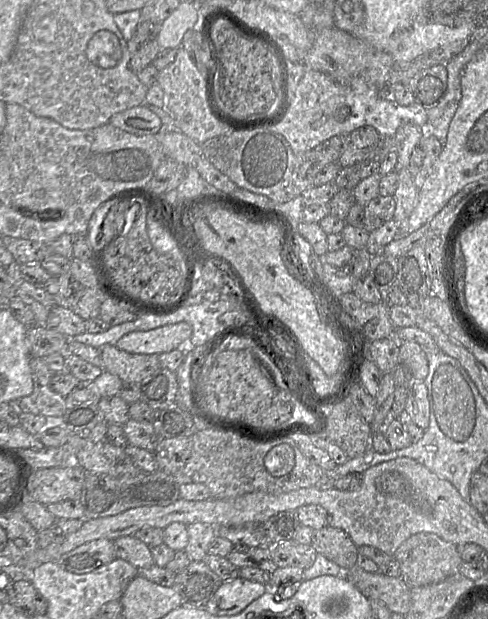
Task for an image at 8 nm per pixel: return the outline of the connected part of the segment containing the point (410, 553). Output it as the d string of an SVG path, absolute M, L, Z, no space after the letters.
M426 532L410 536L398 547L393 557L399 563L400 576L410 588L443 581L459 572L459 567L464 562L457 551L457 545L445 541L434 533Z

